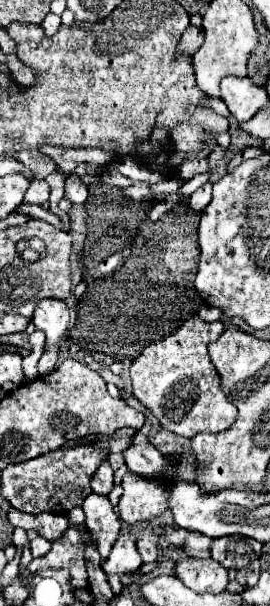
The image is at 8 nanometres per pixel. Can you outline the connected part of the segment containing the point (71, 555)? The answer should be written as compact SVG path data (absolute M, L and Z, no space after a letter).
M69 527L65 531L65 537L59 541L53 541L51 551L45 557L33 559L27 565L27 571L39 571L39 569L67 569L71 573L73 587L87 589L87 569L85 569L85 541L81 539L81 533L87 533L85 527Z

